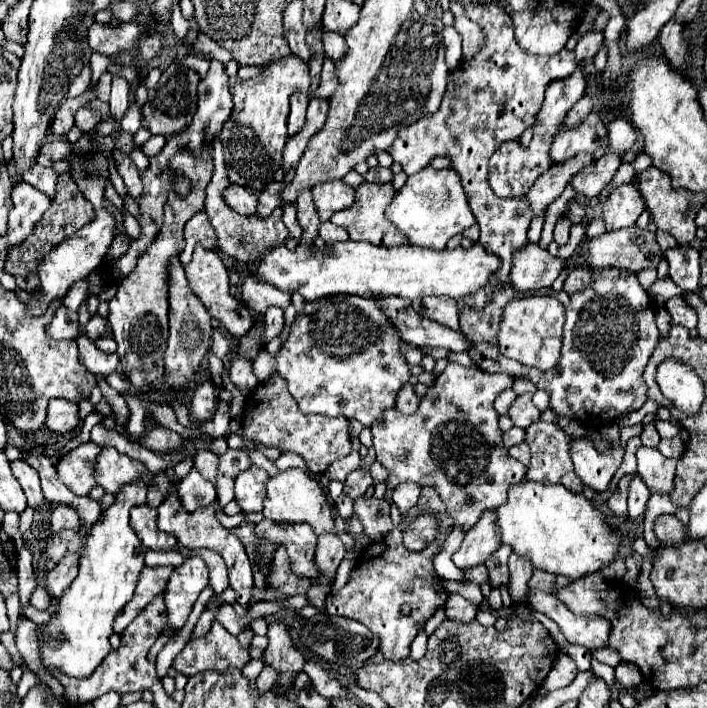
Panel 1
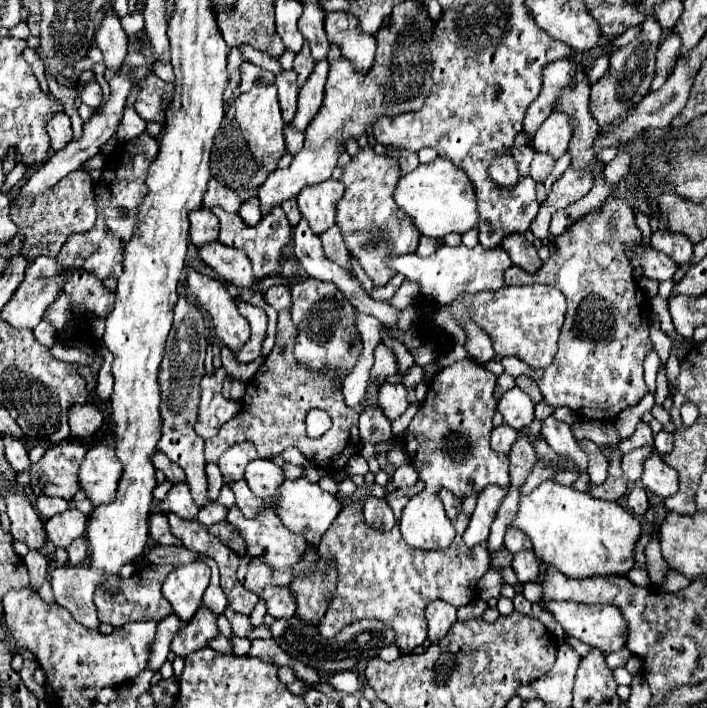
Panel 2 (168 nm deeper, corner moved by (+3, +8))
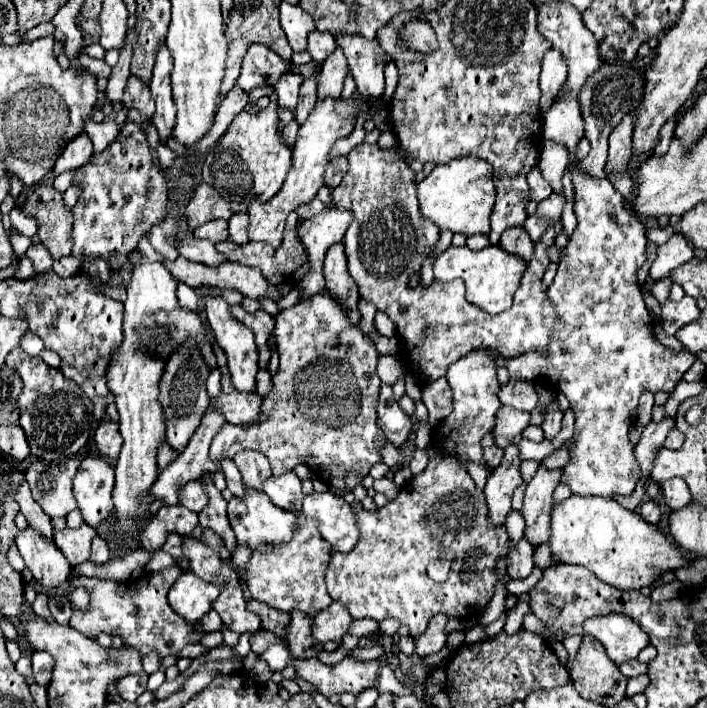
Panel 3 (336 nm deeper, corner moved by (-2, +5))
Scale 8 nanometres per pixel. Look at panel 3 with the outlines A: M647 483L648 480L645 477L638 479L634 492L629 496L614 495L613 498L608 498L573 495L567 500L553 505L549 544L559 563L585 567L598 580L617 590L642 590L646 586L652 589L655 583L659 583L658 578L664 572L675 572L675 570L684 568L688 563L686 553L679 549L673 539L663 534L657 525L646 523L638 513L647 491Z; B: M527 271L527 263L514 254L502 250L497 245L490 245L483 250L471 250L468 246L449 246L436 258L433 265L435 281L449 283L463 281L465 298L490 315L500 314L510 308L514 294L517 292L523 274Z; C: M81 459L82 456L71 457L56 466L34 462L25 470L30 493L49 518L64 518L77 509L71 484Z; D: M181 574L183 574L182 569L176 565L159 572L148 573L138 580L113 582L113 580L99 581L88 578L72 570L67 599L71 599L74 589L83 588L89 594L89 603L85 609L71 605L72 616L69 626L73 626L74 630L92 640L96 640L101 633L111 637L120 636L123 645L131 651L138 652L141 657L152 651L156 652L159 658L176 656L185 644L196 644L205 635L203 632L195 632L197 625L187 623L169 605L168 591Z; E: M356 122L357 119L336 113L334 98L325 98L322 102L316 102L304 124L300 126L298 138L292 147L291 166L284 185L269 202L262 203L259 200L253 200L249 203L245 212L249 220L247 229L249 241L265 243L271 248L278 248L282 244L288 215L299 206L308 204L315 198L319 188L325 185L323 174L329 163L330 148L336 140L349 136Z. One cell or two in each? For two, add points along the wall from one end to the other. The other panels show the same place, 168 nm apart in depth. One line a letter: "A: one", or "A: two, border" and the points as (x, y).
A: two, border (612, 499), (626, 509), (637, 511)
B: one
C: one
D: one
E: one

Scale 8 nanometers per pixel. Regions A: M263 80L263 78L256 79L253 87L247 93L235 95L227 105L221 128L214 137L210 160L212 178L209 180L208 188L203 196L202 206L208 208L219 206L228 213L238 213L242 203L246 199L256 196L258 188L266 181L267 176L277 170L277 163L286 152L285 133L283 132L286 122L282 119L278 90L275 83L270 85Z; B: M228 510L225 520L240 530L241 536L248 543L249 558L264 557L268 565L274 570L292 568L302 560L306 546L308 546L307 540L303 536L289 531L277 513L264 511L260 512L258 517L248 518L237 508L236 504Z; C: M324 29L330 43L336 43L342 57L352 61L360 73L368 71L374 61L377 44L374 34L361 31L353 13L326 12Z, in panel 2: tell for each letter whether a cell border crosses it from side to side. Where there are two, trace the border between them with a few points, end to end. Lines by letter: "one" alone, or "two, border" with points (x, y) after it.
A: two, border (212, 178), (232, 188), (243, 202)
B: one
C: one

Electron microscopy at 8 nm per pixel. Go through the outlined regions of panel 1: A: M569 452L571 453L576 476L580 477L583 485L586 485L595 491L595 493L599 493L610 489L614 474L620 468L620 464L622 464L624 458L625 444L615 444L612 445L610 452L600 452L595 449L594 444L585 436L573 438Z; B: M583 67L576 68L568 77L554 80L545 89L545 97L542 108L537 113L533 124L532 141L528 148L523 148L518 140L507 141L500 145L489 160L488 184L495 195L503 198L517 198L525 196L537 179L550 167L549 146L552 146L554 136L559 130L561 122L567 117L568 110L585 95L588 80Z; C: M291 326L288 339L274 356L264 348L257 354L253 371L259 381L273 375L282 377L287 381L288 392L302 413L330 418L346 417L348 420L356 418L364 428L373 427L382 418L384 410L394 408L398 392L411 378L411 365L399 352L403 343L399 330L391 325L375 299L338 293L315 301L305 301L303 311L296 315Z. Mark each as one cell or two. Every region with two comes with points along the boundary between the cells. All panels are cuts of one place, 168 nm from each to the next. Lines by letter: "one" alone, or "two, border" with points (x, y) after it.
A: one
B: one
C: one

